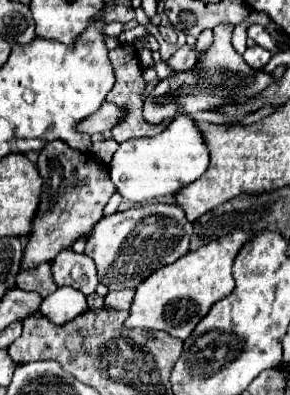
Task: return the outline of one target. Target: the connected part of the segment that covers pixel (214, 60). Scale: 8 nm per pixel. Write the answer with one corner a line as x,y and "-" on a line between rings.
219,24
213,28
215,42
205,52
205,58
197,62
197,74
195,72
177,72
173,78
161,80
149,96
145,96
143,106
143,118
147,124
161,124
173,116
179,114
193,114
215,108
215,104
227,104
227,100
247,100
249,96
249,82
253,82
253,96
263,92
267,84
271,84
273,76
265,74
263,70
255,72
247,66
247,62
233,50
231,46
231,24

